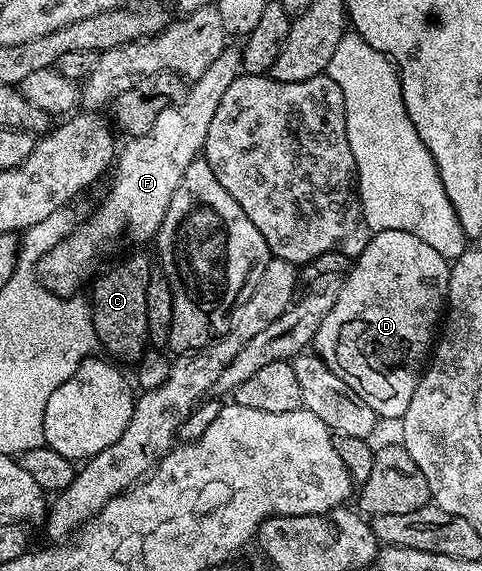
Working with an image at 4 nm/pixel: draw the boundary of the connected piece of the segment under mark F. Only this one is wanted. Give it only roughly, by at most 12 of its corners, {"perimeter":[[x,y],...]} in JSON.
{"perimeter":[[225,47],[146,135],[119,150],[112,190],[39,263],[63,298],[123,233],[151,242],[241,73]]}

